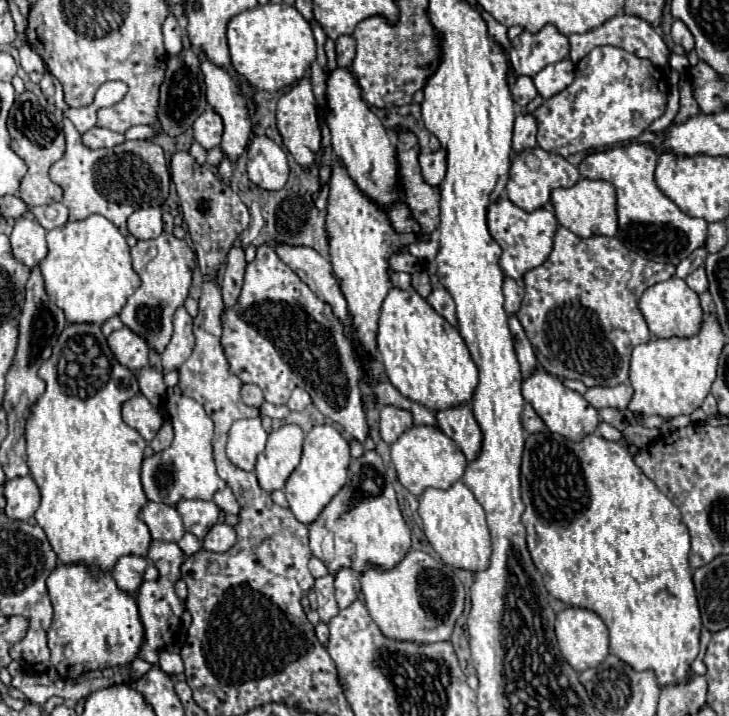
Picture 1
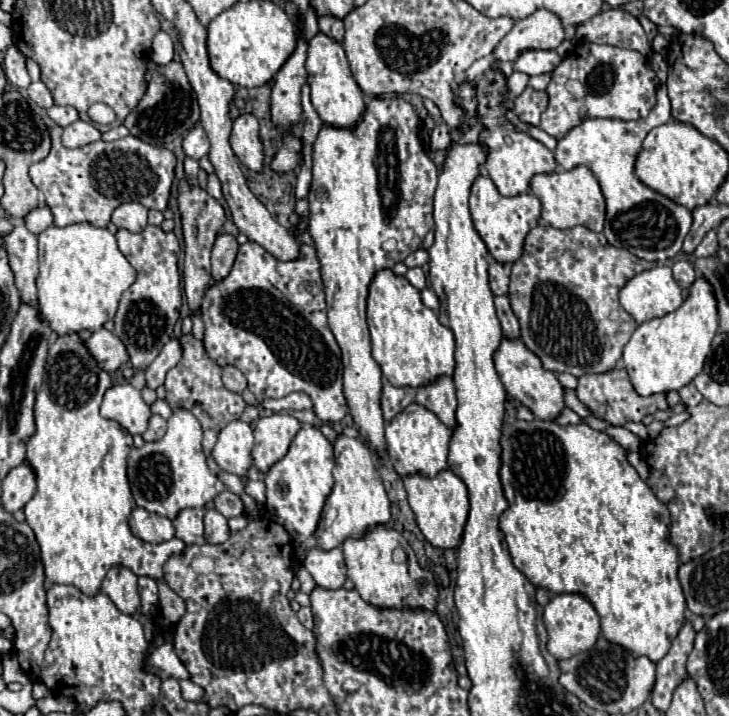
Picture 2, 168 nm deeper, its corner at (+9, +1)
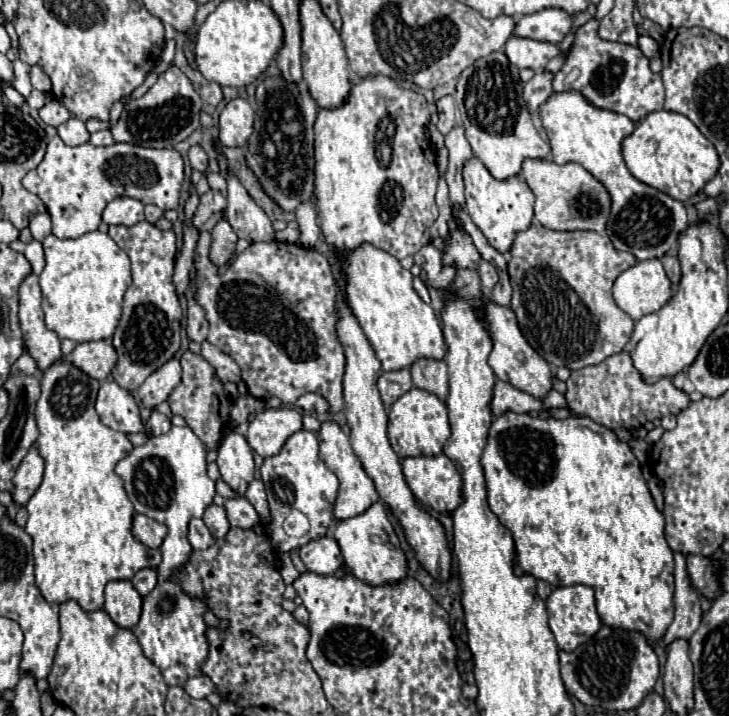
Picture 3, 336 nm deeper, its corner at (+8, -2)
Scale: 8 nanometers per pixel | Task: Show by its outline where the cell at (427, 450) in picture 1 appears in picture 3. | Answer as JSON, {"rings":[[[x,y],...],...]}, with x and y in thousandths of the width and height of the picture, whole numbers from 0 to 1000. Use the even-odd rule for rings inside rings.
{"rings":[[[564,542],[553,550],[534,575],[534,617],[542,634],[553,640],[564,637],[602,637],[608,631],[608,620],[616,615],[616,587],[613,587],[613,567],[594,550]]]}

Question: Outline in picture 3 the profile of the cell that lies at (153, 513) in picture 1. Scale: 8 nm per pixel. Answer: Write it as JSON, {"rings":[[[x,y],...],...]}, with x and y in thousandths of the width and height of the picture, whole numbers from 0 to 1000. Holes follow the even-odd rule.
{"rings":[[[185,718],[182,723],[182,749],[196,757],[204,765],[218,765],[224,751],[229,746],[229,735],[218,732],[210,723],[202,723],[196,718]]]}

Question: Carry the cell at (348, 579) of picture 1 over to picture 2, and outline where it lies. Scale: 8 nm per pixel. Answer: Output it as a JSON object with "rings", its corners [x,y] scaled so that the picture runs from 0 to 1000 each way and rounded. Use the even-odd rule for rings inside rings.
{"rings":[[[428,761],[420,767],[417,792],[433,811],[433,817],[444,823],[466,823],[475,811],[475,789],[469,778],[469,767],[453,767],[444,770],[436,761]]]}

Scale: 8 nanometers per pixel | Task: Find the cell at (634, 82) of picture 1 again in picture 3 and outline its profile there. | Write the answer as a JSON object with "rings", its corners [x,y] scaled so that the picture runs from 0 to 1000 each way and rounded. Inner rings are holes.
{"rings":[[[816,25],[791,39],[789,59],[775,81],[775,92],[759,109],[759,128],[791,126],[816,151],[855,159],[868,170],[882,168],[882,162],[890,162],[893,156],[909,154],[909,112],[904,103],[893,101],[888,78],[871,64],[824,56],[819,39],[822,31]]]}

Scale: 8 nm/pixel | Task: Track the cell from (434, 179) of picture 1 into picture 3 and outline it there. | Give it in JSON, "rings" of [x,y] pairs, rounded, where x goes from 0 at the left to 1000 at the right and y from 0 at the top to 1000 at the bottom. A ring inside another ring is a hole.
{"rings":[[[610,134],[599,142],[599,156],[602,156],[602,170],[599,170],[599,182],[610,190],[616,187],[616,182],[624,176],[624,142],[619,134]]]}

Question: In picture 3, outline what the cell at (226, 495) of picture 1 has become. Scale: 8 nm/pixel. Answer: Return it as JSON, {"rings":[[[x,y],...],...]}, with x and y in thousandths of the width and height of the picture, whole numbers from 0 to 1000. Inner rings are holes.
{"rings":[[[333,693],[331,696],[309,698],[306,709],[311,715],[311,726],[314,726],[317,735],[325,735],[325,737],[347,737],[355,729],[355,718],[350,715],[350,709]]]}

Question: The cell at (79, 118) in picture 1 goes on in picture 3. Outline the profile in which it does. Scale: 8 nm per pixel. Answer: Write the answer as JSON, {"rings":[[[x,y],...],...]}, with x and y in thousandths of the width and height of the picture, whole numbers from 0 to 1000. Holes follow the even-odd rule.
{"rings":[[[75,137],[70,140],[70,142],[64,142],[56,154],[53,154],[53,162],[56,162],[56,168],[62,170],[62,173],[67,173],[67,176],[81,176],[81,173],[89,173],[97,162],[95,162],[95,156],[92,156],[92,151],[86,151]]]}

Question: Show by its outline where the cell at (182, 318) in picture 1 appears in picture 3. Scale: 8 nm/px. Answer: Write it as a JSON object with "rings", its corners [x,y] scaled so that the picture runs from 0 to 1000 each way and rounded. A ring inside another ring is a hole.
{"rings":[[[237,497],[235,503],[229,503],[229,508],[224,508],[221,514],[215,514],[191,542],[191,553],[196,567],[202,570],[213,570],[215,564],[221,564],[224,559],[229,559],[229,553],[235,550],[235,545],[246,536],[248,531],[248,508],[246,500]]]}

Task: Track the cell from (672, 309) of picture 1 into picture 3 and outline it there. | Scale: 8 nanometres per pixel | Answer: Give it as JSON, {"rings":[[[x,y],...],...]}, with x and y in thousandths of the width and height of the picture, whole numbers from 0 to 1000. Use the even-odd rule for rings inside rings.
{"rings":[[[904,363],[874,366],[857,377],[841,399],[841,416],[846,427],[860,436],[868,447],[901,436],[920,419],[920,391]]]}

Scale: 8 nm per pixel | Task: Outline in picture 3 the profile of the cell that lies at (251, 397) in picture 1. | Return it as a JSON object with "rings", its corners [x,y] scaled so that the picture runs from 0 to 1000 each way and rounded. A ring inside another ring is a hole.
{"rings":[[[284,475],[276,480],[276,497],[295,514],[295,520],[298,520],[298,525],[300,525],[303,534],[320,534],[320,536],[325,536],[331,531],[328,511],[311,494],[306,494],[300,486],[295,486],[292,480],[287,480]]]}

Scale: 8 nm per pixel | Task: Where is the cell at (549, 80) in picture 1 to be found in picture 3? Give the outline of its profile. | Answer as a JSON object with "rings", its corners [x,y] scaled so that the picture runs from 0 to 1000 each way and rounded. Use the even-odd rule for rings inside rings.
{"rings":[[[701,50],[693,61],[693,75],[704,92],[739,101],[750,92],[756,81],[767,75],[767,67],[753,59],[737,59],[728,53]]]}

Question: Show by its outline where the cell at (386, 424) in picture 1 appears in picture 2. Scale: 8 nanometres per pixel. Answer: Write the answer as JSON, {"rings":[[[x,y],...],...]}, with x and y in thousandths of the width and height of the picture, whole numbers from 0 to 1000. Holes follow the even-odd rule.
{"rings":[[[527,529],[527,543],[524,543],[524,574],[527,574],[527,585],[535,588],[535,582],[540,582],[540,577],[549,577],[557,566],[562,566],[562,560],[568,560],[571,549],[565,549],[571,543],[565,541],[540,541]]]}

